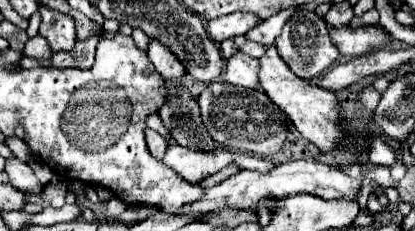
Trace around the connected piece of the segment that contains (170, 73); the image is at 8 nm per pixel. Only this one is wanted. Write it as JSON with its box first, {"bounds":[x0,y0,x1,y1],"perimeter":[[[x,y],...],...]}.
{"bounds":[148,41,184,81],"perimeter":[[[150,41],[148,59],[152,61],[154,69],[162,75],[162,79],[178,81],[178,79],[184,75],[184,67],[182,67],[182,65],[178,63],[178,59],[174,59],[174,55],[170,55],[170,51],[166,51],[166,47],[162,47],[160,43]]]}

